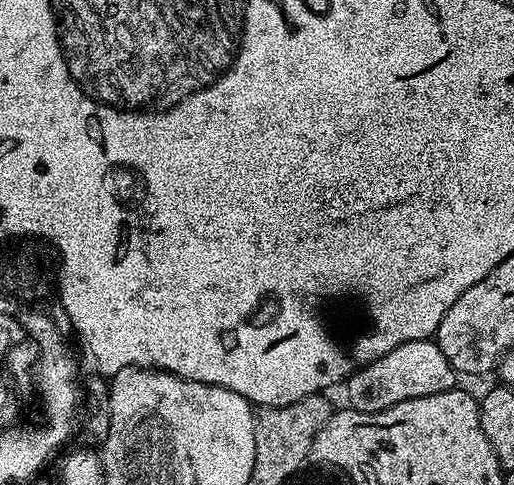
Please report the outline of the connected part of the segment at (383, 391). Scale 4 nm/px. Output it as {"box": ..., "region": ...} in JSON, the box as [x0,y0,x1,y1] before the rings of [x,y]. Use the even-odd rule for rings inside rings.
{"box":[345,339,457,412],"region":[[[434,339],[414,340],[389,350],[389,354],[381,354],[381,358],[373,362],[356,367],[345,381],[346,403],[362,412],[380,412],[397,402],[447,392],[456,384],[457,373],[449,366],[449,358],[441,354],[438,343]]]}

